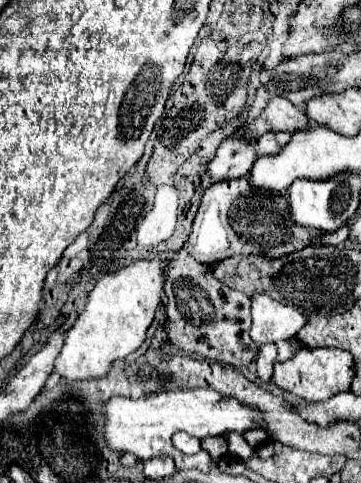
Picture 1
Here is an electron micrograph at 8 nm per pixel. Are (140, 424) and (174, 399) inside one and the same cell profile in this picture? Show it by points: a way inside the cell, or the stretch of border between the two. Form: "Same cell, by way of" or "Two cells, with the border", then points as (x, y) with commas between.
Same cell, by way of (144, 420)

